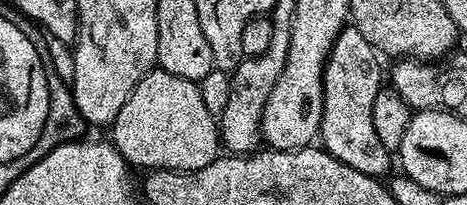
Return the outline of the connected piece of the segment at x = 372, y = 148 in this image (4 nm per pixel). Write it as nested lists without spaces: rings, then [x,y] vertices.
[[[353,25],[343,27],[340,34],[334,38],[330,55],[326,58],[326,66],[322,68],[322,129],[320,132],[323,150],[351,166],[352,169],[356,169],[357,172],[375,177],[382,176],[381,174],[388,167],[391,155],[389,148],[381,143],[373,124],[373,98],[384,87],[384,67],[382,71],[378,59],[380,60],[379,52],[375,51],[374,46]]]

